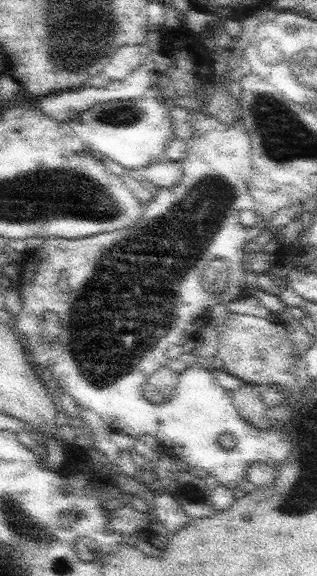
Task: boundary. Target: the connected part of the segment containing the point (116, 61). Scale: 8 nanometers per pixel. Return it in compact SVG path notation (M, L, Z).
M145 43L120 47L116 53L112 54L104 73L110 77L111 81L123 81L141 67L151 53Z

